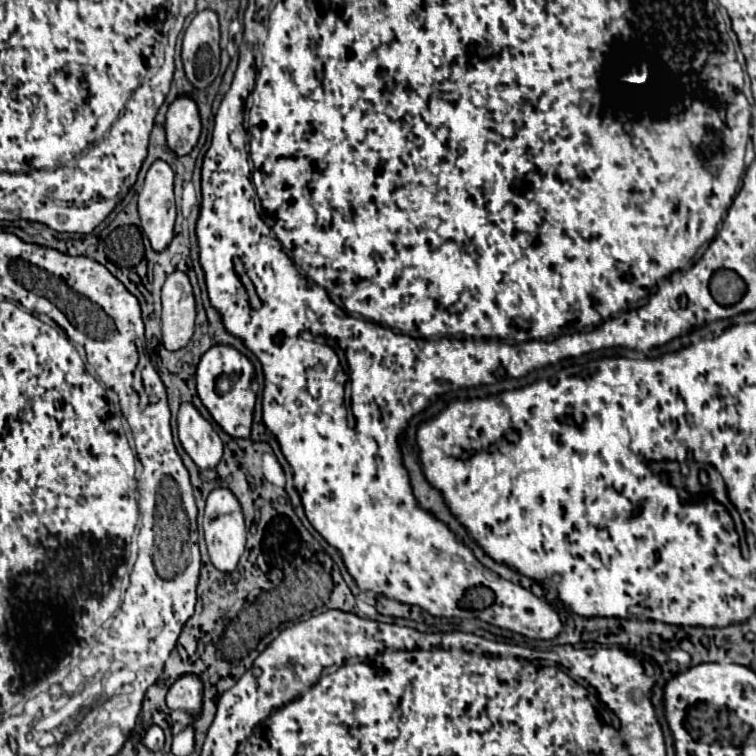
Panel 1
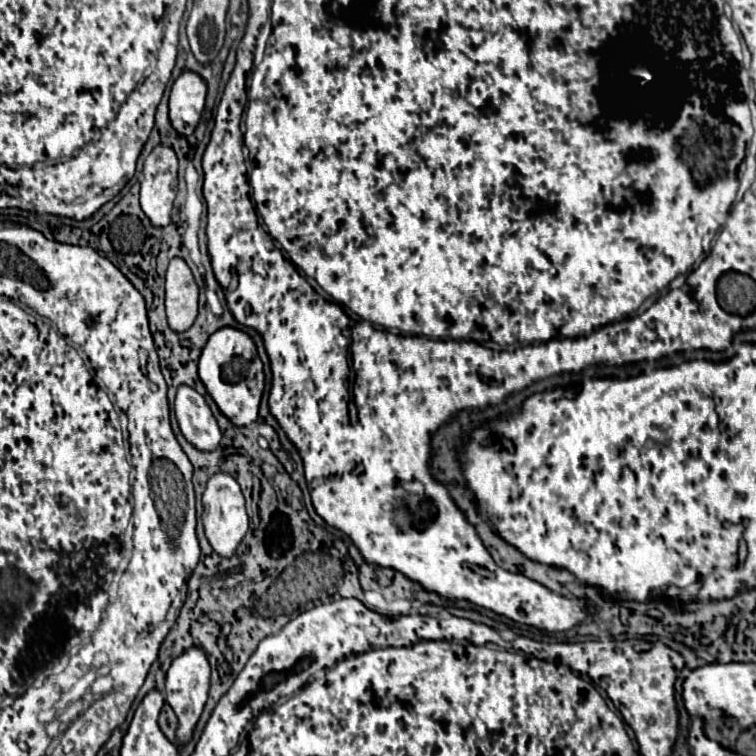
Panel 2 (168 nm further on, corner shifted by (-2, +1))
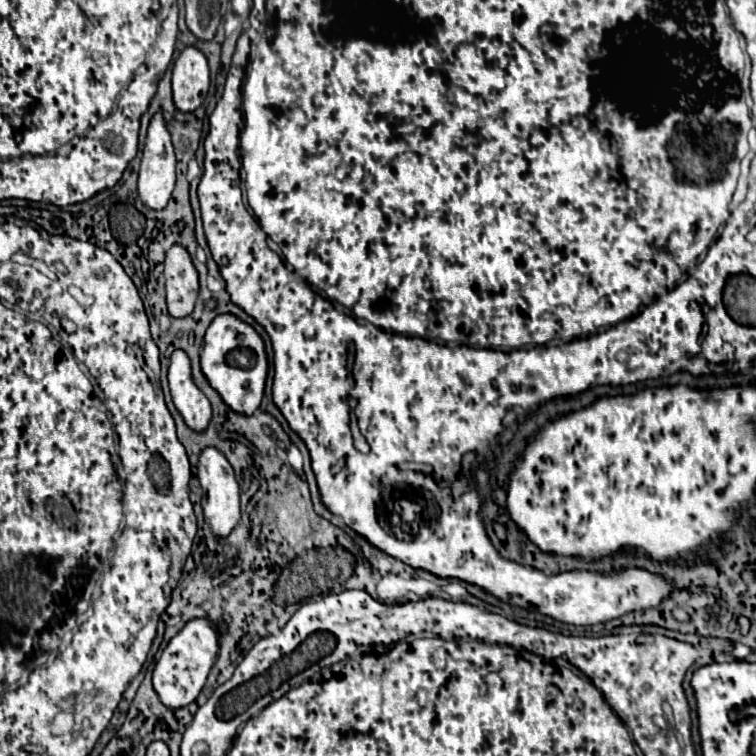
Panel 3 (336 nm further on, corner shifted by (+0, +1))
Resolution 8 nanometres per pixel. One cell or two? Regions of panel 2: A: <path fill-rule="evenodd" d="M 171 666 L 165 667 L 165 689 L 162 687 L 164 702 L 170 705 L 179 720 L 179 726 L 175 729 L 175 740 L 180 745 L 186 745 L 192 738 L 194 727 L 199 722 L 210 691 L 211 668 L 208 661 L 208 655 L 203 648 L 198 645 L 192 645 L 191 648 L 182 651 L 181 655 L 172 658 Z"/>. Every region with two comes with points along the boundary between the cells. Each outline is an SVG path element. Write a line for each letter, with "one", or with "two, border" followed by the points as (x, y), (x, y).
A: one

